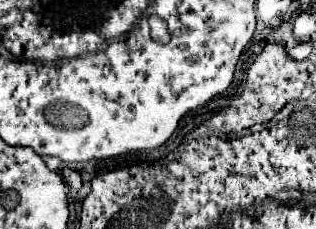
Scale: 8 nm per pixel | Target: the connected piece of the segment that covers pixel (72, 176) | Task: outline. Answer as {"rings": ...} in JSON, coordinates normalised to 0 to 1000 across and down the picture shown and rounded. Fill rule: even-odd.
{"rings":[[[196,734],[190,760],[196,760],[196,777],[203,777],[228,821],[241,821],[241,830],[259,821],[259,786],[253,786],[253,760],[247,760],[241,742],[228,742],[228,734]]]}

